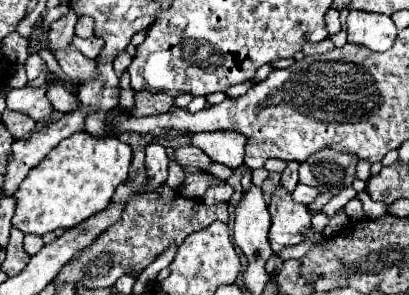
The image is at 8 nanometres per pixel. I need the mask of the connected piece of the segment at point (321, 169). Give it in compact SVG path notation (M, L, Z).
M322 148L322 152L310 156L302 166L300 166L300 182L308 186L316 186L320 192L332 192L338 194L342 188L352 186L356 178L356 164L358 156L350 156L348 152L334 152L334 148Z

